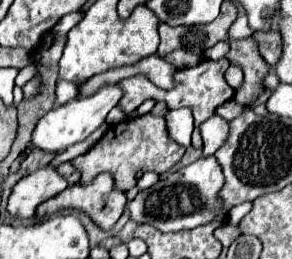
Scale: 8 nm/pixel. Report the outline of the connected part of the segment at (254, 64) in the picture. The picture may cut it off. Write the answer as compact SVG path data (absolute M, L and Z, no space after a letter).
M253 37L236 41L236 48L230 48L228 59L230 64L241 67L244 74L243 85L237 89L233 99L241 105L247 105L253 99L253 95L259 93L261 77L265 77L271 67L259 55L257 41Z

